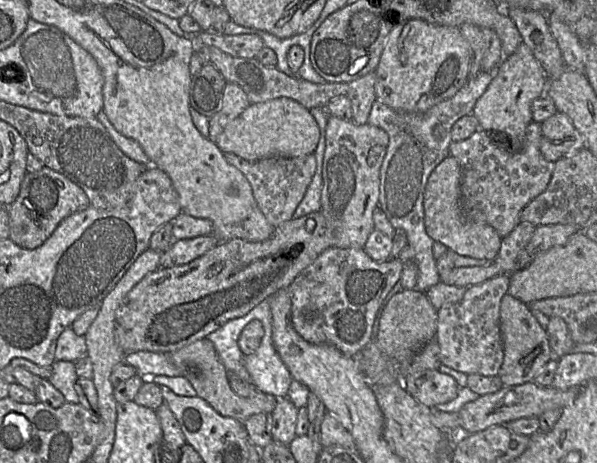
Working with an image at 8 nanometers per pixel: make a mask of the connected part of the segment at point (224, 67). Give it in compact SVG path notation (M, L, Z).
M210 46L210 64L212 64L227 82L235 83L245 92L250 104L265 102L279 97L297 101L307 109L325 107L332 99L346 96L348 83L324 82L312 83L298 76L289 76L274 67L266 67L254 58L233 57L217 47Z

